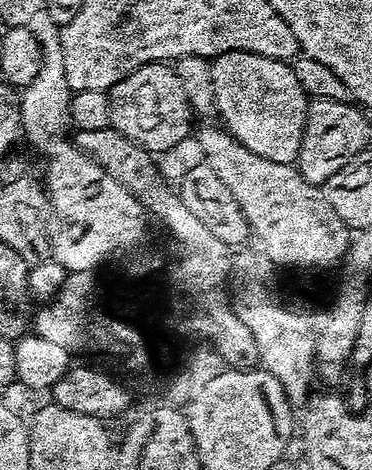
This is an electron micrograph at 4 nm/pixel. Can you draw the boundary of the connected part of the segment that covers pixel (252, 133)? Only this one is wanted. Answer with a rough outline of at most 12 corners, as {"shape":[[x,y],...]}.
{"shape":[[211,61],[223,127],[270,162],[300,155],[309,97],[292,64]]}

